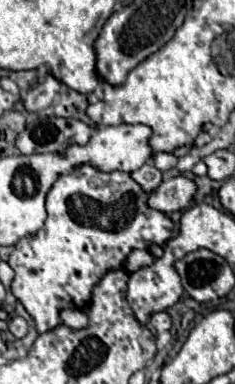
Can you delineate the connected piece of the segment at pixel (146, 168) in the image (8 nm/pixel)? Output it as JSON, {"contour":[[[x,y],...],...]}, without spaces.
{"contour":[[[152,163],[142,165],[140,169],[136,169],[136,171],[130,173],[130,175],[132,175],[132,179],[134,179],[146,193],[154,191],[154,189],[160,185],[160,181],[162,181],[162,171],[156,169]]]}

